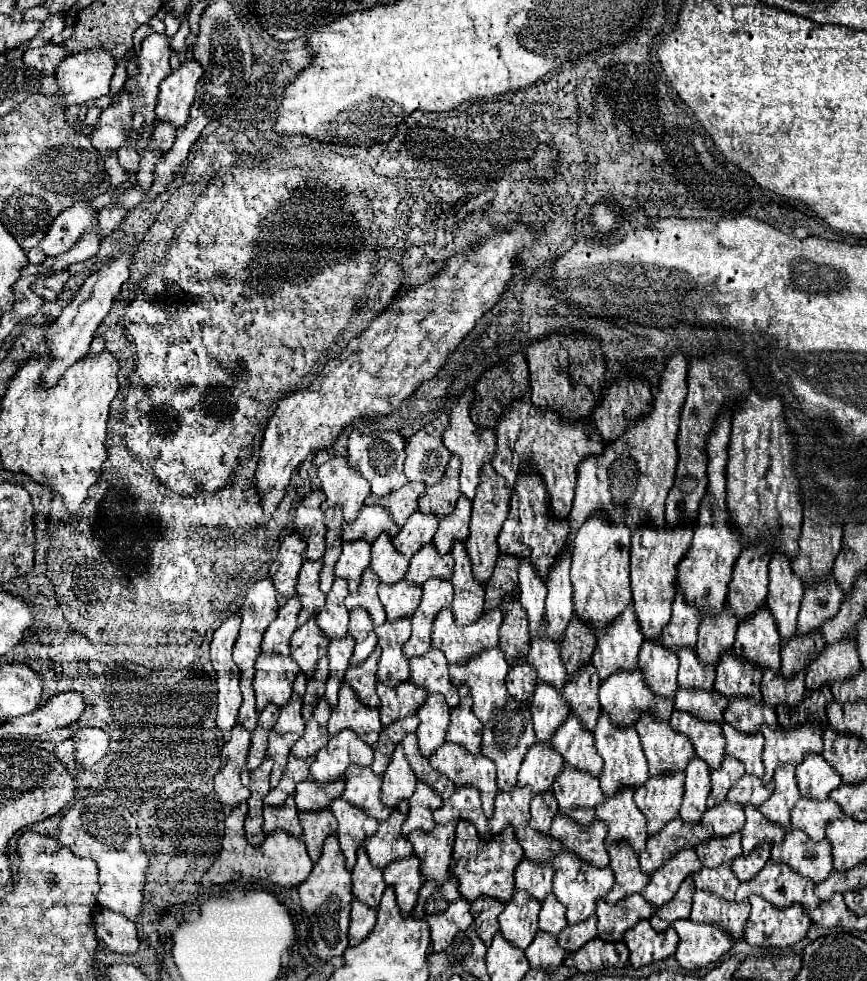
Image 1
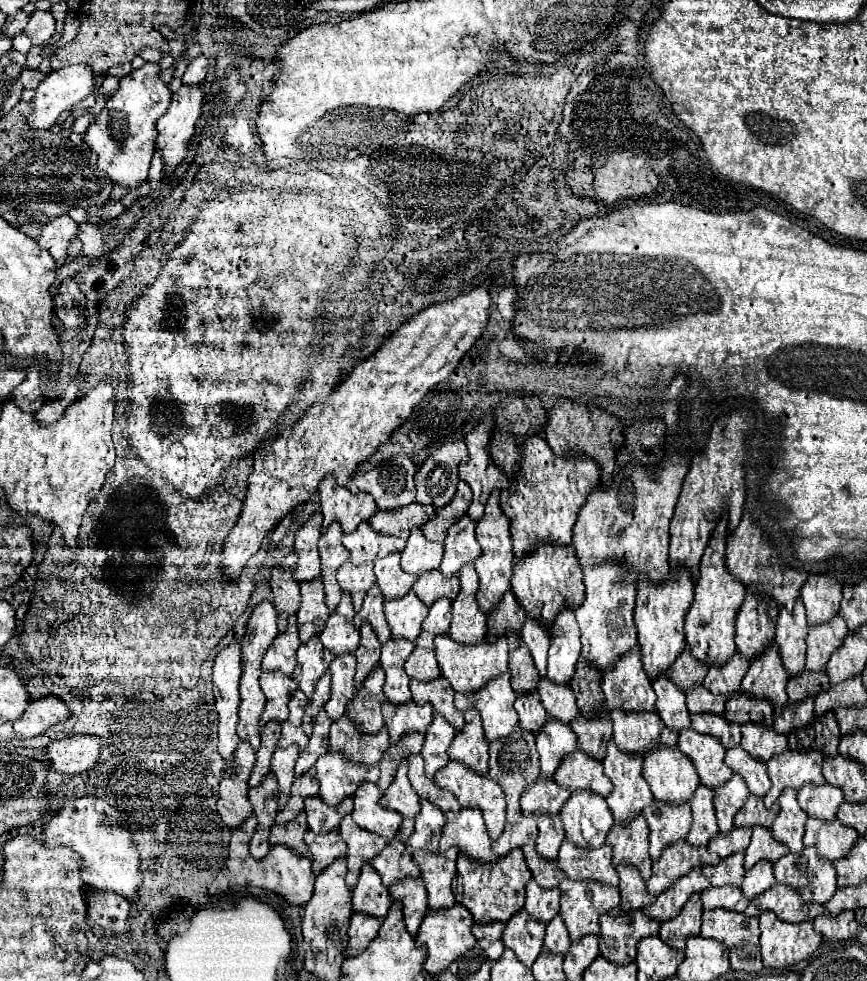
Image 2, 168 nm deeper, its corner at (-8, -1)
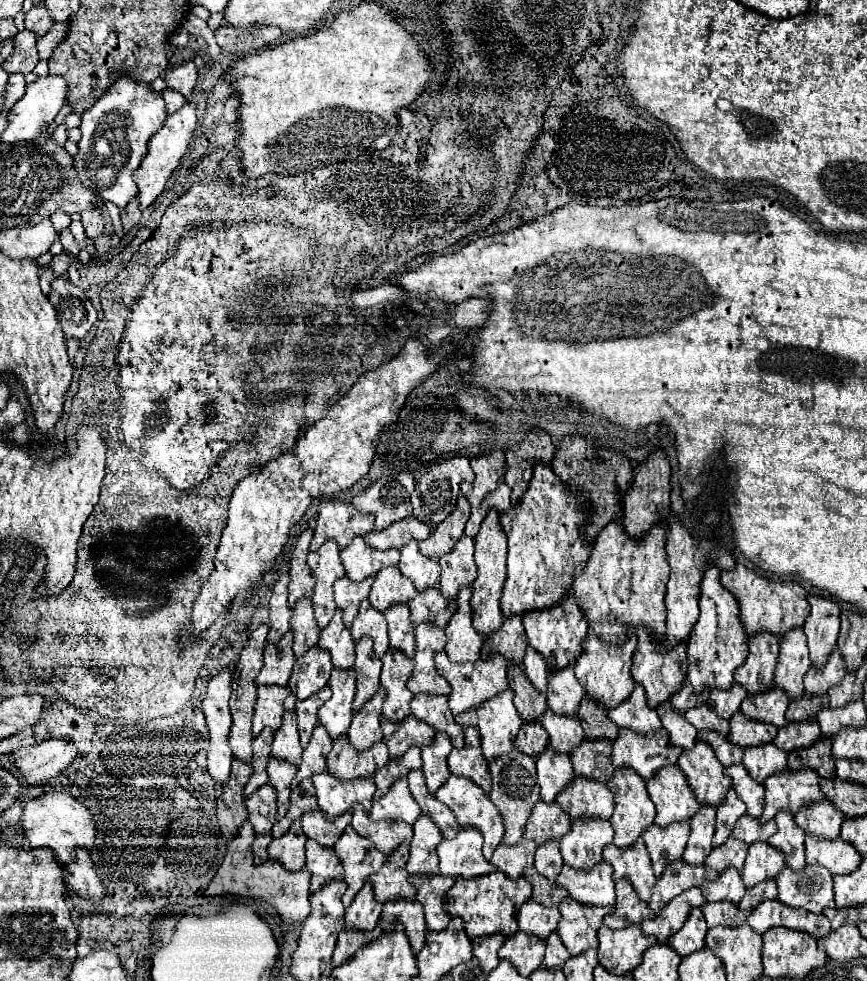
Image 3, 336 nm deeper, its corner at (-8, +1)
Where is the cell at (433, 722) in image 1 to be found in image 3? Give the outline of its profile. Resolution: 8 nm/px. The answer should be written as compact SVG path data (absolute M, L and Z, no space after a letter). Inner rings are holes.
M437 734L429 746L423 746L421 758L423 758L423 774L427 780L427 788L431 794L437 792L441 782L447 780L449 776L449 766L447 766L447 754L453 750L453 744L449 742L447 734Z

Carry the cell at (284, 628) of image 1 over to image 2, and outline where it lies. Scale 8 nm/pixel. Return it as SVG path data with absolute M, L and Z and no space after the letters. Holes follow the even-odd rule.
M291 616L289 618L289 628L279 634L273 644L269 646L269 650L265 652L263 658L263 670L275 672L281 670L285 676L291 676L293 668L295 668L295 652L299 648L299 634L297 634L297 618Z

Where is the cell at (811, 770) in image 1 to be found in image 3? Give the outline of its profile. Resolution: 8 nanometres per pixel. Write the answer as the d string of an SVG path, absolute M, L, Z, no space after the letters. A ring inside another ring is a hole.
M827 798L821 802L811 802L805 810L795 814L795 822L805 830L805 834L817 838L837 838L843 820L845 816L841 810L837 810Z

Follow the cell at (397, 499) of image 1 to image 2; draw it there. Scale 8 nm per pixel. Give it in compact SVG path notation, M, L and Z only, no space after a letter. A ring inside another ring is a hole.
M413 502L405 508L399 508L397 512L375 512L375 516L369 520L369 524L375 532L407 540L411 528L423 526L427 520L433 518L433 512L435 510L429 506Z

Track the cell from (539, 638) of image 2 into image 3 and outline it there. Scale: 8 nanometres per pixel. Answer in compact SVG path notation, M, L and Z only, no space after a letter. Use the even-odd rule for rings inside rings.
M527 646L525 658L523 658L523 670L525 670L527 678L533 682L533 686L539 692L547 690L547 666L545 666L545 660L541 660L541 654L537 654L537 650L533 650L531 646Z

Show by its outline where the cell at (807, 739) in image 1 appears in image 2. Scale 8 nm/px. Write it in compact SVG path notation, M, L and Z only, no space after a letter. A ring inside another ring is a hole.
M791 750L773 756L767 762L767 774L773 786L763 798L765 808L771 808L785 788L799 790L805 784L825 784L825 778L821 776L823 758L825 756L821 752L791 752Z

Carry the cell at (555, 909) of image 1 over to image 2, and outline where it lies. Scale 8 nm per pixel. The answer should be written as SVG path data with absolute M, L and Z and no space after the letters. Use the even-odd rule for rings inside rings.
M555 916L555 920L551 920L549 926L547 926L547 934L545 934L545 950L547 950L549 954L565 956L567 950L569 950L569 946L571 946L571 940L569 940L565 922L561 920L561 916Z

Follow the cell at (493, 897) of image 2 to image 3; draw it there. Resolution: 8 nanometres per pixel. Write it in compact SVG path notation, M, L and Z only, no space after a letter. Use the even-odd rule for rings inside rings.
M491 872L481 878L457 878L453 888L445 894L445 912L451 916L461 916L465 922L465 932L469 938L503 934L511 936L517 932L517 910L525 900L531 898L531 886L527 878L505 878L501 872Z

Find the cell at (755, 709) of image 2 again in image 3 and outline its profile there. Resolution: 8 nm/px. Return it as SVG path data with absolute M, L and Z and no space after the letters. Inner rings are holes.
M737 714L733 716L733 720L729 720L731 730L729 730L729 740L747 748L747 746L759 746L765 742L773 742L773 738L777 736L777 726L767 724L767 722L757 722L753 718L747 718L745 714Z

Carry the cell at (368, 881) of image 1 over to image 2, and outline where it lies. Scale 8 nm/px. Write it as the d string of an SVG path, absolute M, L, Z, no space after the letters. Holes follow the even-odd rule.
M365 864L359 882L353 890L353 912L367 914L373 918L385 918L389 908L391 908L389 892L381 884L377 872L373 872L373 866Z

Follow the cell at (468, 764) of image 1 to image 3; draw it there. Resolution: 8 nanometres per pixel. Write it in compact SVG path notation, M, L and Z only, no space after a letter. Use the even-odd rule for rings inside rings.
M455 774L447 778L435 796L455 812L461 826L475 826L483 832L483 854L487 860L491 860L493 850L501 844L503 838L503 822L497 806L489 800L489 796L477 788L475 782L457 778Z

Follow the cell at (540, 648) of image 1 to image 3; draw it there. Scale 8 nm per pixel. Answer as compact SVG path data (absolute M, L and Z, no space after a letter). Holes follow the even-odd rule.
M545 710L545 714L541 716L541 724L549 734L549 744L557 750L557 752L571 752L577 742L581 742L585 738L581 722L577 716L561 716L561 714L553 714L553 710Z

